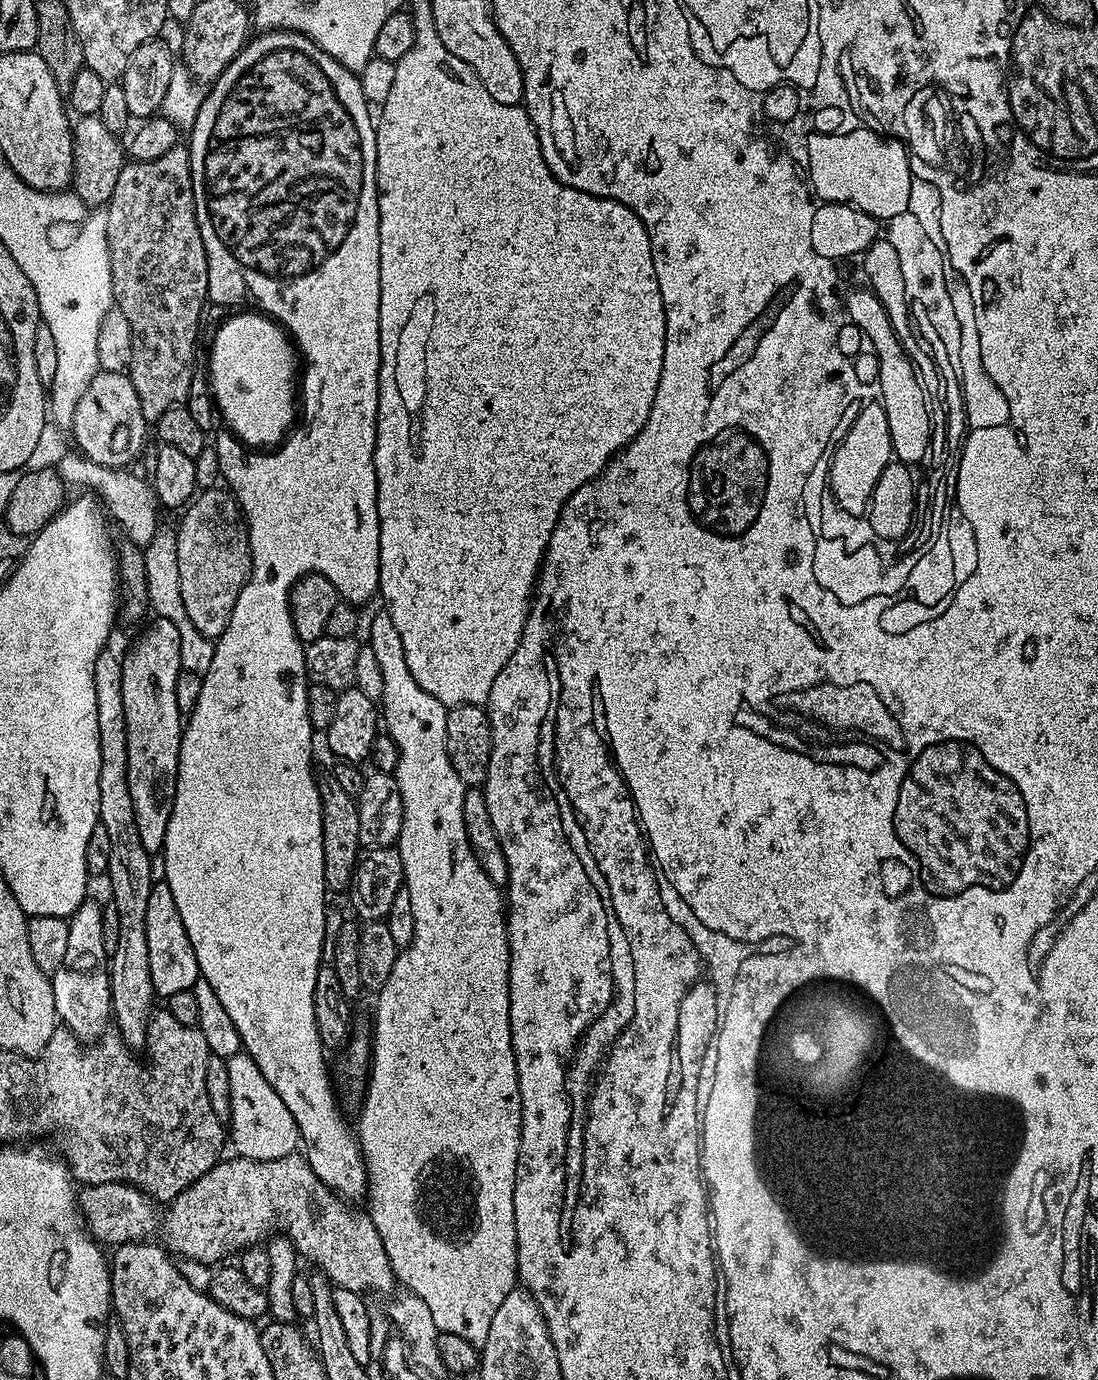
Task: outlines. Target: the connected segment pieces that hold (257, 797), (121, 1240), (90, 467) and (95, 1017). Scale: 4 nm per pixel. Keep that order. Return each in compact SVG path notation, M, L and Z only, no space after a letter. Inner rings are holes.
M260 32L253 35L244 49L234 57L230 66L222 70L222 74L213 80L207 89L201 109L194 118L190 133L192 141L186 144L190 154L190 170L192 171L192 189L194 190L194 206L198 218L198 230L202 234L202 242L206 246L208 259L208 300L216 304L240 304L243 300L253 300L261 313L267 314L272 320L279 322L290 333L295 347L302 353L306 367L306 427L280 456L243 455L232 440L215 438L214 447L218 454L218 466L223 483L227 485L241 512L246 517L248 525L248 541L252 551L252 571L248 573L248 581L242 586L238 594L238 602L234 602L234 610L230 614L230 622L226 630L216 640L214 662L210 662L210 670L203 673L202 694L198 694L198 706L194 706L192 713L186 717L180 737L180 761L178 762L178 778L176 779L176 797L172 799L172 813L170 822L166 826L166 842L162 859L164 859L163 883L170 886L170 894L174 894L174 903L178 905L178 914L182 914L182 926L186 926L186 934L190 934L190 946L194 946L194 954L198 958L198 966L203 979L214 986L214 994L222 1001L222 1006L234 1018L234 1026L238 1026L238 1034L243 1051L257 1063L258 1069L275 1093L282 1098L286 1107L293 1115L294 1122L300 1129L301 1137L316 1136L312 1145L306 1151L308 1165L318 1174L318 1178L331 1192L335 1192L345 1202L363 1201L368 1194L369 1170L364 1164L364 1150L360 1148L360 1141L355 1135L336 1136L344 1128L344 1118L340 1108L336 1105L336 1096L332 1093L332 1080L328 1077L328 1060L322 1038L318 1034L318 1022L314 1022L314 982L318 978L318 970L322 957L326 952L326 889L324 886L324 869L320 858L319 835L308 836L308 820L315 821L318 816L318 804L315 799L308 800L308 796L315 797L318 784L312 780L312 752L308 749L308 671L304 665L305 645L300 643L296 627L292 621L292 611L288 596L292 587L302 576L317 572L326 577L339 594L341 601L353 606L361 606L373 595L380 591L380 519L376 505L376 471L374 470L374 446L376 445L376 419L378 418L378 394L380 393L380 235L378 234L378 186L376 185L376 126L374 112L366 97L362 94L360 77L342 66L326 50L322 50L308 36L300 32Z
M118 1180L105 1184L90 1184L79 1189L78 1199L88 1235L101 1245L119 1246L133 1242L144 1242L151 1237L148 1235L155 1228L157 1231L157 1205L151 1196L144 1195L133 1184L121 1184Z
M71 450L60 461L54 464L56 473L60 476L61 482L65 486L81 484L81 489L91 490L102 501L107 515L113 521L120 523L124 530L127 541L135 544L137 548L143 550L148 543L156 537L158 525L161 523L156 491L152 488L147 479L135 476L132 470L122 468L103 468L101 464L96 464L93 460L86 460L79 451Z
M92 902L78 906L78 910L67 917L70 934L66 937L66 954L62 957L62 966L50 976L57 1021L85 1046L105 1035L112 1020L112 987L108 985L110 953L102 946L103 917L104 908Z

